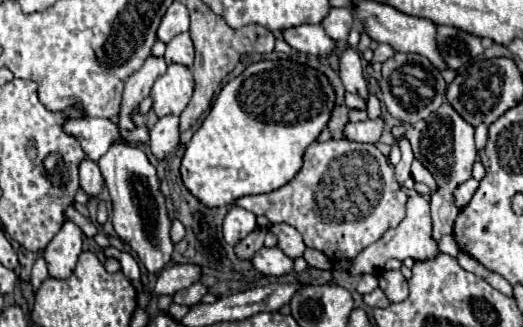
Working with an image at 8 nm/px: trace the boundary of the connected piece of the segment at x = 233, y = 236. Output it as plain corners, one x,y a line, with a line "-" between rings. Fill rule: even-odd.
230,207
226,219
224,219
224,239
228,245
238,245
246,235
250,235
256,229
256,215
252,211
246,211
244,207

